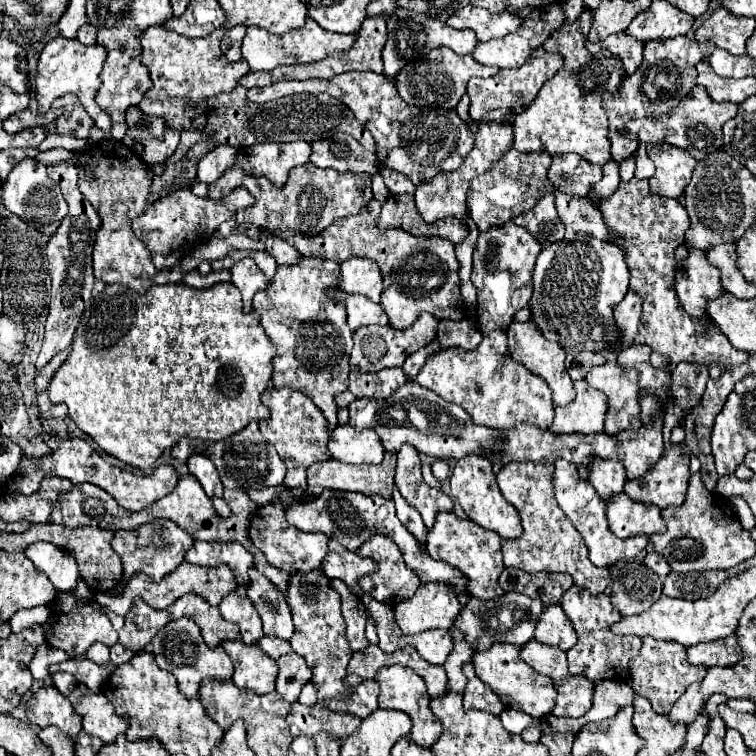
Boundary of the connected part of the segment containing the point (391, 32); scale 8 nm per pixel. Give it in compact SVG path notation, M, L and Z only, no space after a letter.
M398 9L392 17L388 17L388 41L382 51L384 75L394 79L396 73L400 73L400 69L404 69L410 61L424 57L424 53L430 53L430 49L436 49L436 47L450 47L452 51L456 51L460 55L468 55L476 47L476 35L470 29L448 27L446 23L432 19L424 13Z

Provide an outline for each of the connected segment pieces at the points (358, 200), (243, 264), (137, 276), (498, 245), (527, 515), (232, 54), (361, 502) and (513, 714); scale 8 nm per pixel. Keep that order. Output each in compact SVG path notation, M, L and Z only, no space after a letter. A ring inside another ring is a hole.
M312 163L294 167L290 171L288 183L284 187L272 185L266 177L244 177L244 187L252 193L254 205L244 209L244 223L254 223L276 233L280 239L290 239L294 235L316 235L322 233L330 223L340 217L360 213L372 199L370 175L338 173L334 169L320 169Z
M242 259L238 261L232 269L232 283L240 289L242 299L244 299L244 313L252 311L252 297L256 291L268 287L268 279L264 273L256 267L252 259Z
M102 141L100 145L92 145L86 153L78 153L78 157L82 165L90 165L94 169L94 179L80 175L78 187L82 195L96 207L102 219L102 227L98 229L96 243L94 243L94 275L98 281L120 283L120 285L128 285L136 293L146 293L146 289L152 283L182 281L186 273L194 271L204 260L212 262L222 259L234 249L254 249L254 251L264 249L262 241L252 241L250 237L244 237L242 233L234 233L232 237L226 237L226 239L212 236L206 243L198 245L195 253L188 253L172 269L158 271L150 259L146 245L132 233L132 227L130 227L132 219L142 215L146 205L150 203L152 173L144 169L144 163L132 153L130 147L124 147L120 141Z
M512 221L480 233L474 249L472 283L478 289L476 323L482 331L482 343L472 351L450 347L432 353L416 377L422 387L460 405L476 425L494 429L512 429L512 425L518 423L536 425L540 429L552 425L552 393L548 385L542 377L532 375L524 365L512 361L506 337L512 317L518 309L528 305L532 297L532 269L540 249L540 241L536 241L528 229L516 227Z
M514 461L504 465L498 475L498 487L508 503L512 503L522 519L524 533L518 539L506 539L502 543L502 555L506 567L516 567L526 573L550 571L550 573L570 573L574 583L582 589L588 589L592 595L604 593L608 587L610 575L606 567L596 567L588 559L588 549L584 539L574 529L574 525L564 517L564 511L558 507L552 489L552 471L554 463L550 461Z
M242 25L230 29L224 33L221 40L221 49L230 62L236 62L241 59L241 47L246 35L246 29Z
M326 489L320 497L316 497L310 503L290 505L284 511L284 515L286 515L288 525L292 525L304 533L322 531L330 539L338 539L342 545L346 541L344 547L348 547L350 551L356 551L364 541L368 541L376 533L388 535L398 545L398 549L402 551L406 565L420 577L422 583L440 581L440 583L446 583L448 587L454 587L454 589L460 589L462 593L466 593L468 581L464 581L464 575L456 567L450 567L444 561L432 559L428 555L428 551L420 547L420 541L416 541L416 537L412 537L412 533L408 533L408 529L404 529L404 525L400 525L400 519L396 517L392 499L384 499L380 495L362 495L362 493L352 493L352 491Z
M504 709L500 719L502 719L504 729L508 729L510 733L522 733L528 725L532 725L536 720L534 717L528 717L526 713L516 711L516 709Z

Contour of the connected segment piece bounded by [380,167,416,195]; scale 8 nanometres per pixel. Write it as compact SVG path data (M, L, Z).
M382 169L380 171L380 175L382 175L382 179L384 179L384 183L386 183L386 187L388 187L388 191L392 193L392 195L396 195L396 193L408 193L408 195L412 195L414 193L414 185L412 185L412 181L408 181L408 177L404 177L402 173L396 173L394 169Z

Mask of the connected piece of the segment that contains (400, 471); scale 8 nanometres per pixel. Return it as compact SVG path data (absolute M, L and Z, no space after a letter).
M402 445L402 449L398 451L394 483L400 495L406 499L406 503L420 511L424 525L430 529L436 513L452 511L452 499L444 491L428 487L426 481L422 479L420 469L422 469L420 453L416 453L412 445Z

